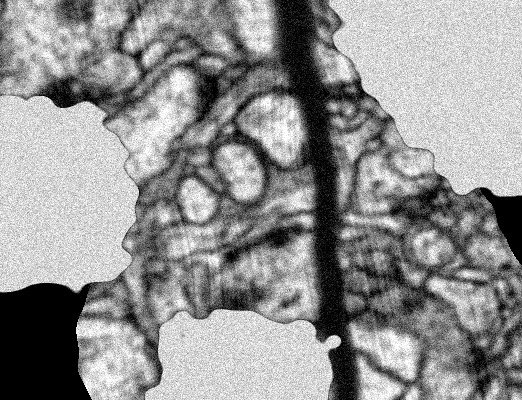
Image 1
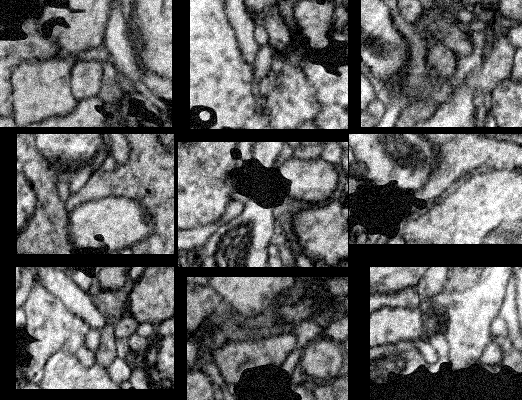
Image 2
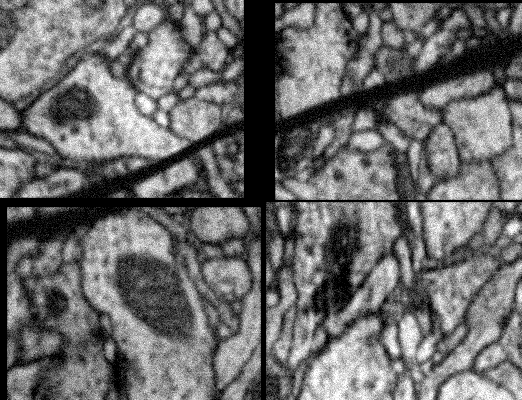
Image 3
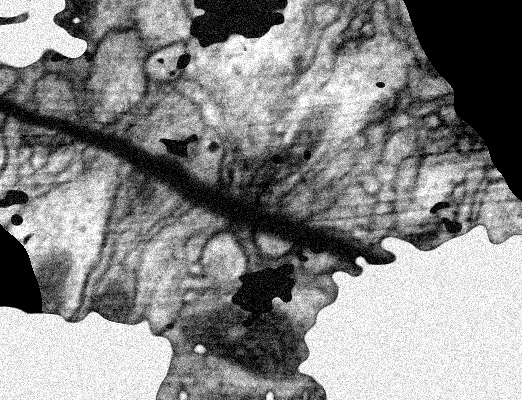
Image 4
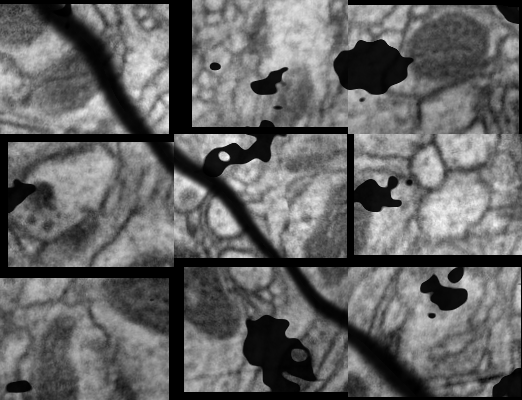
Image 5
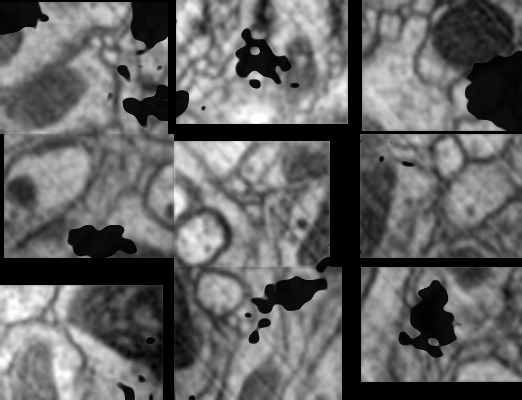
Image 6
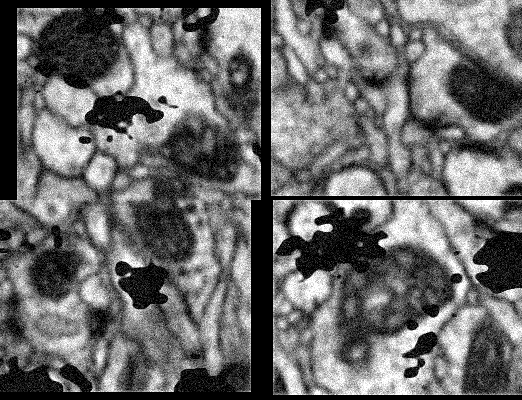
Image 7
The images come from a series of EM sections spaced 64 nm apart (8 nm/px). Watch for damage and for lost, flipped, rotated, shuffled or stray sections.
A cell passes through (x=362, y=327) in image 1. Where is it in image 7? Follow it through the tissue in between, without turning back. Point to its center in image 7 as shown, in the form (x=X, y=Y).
(x=74, y=102)

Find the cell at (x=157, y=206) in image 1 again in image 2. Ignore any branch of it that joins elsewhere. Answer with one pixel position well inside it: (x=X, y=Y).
(x=491, y=356)

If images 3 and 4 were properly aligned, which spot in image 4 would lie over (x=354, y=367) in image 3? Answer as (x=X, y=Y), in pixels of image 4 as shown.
(x=71, y=222)

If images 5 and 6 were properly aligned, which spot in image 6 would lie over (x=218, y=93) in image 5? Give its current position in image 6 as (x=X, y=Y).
(x=227, y=70)

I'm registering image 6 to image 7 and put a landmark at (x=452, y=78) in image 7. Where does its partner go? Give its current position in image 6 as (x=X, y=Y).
(x=72, y=84)

